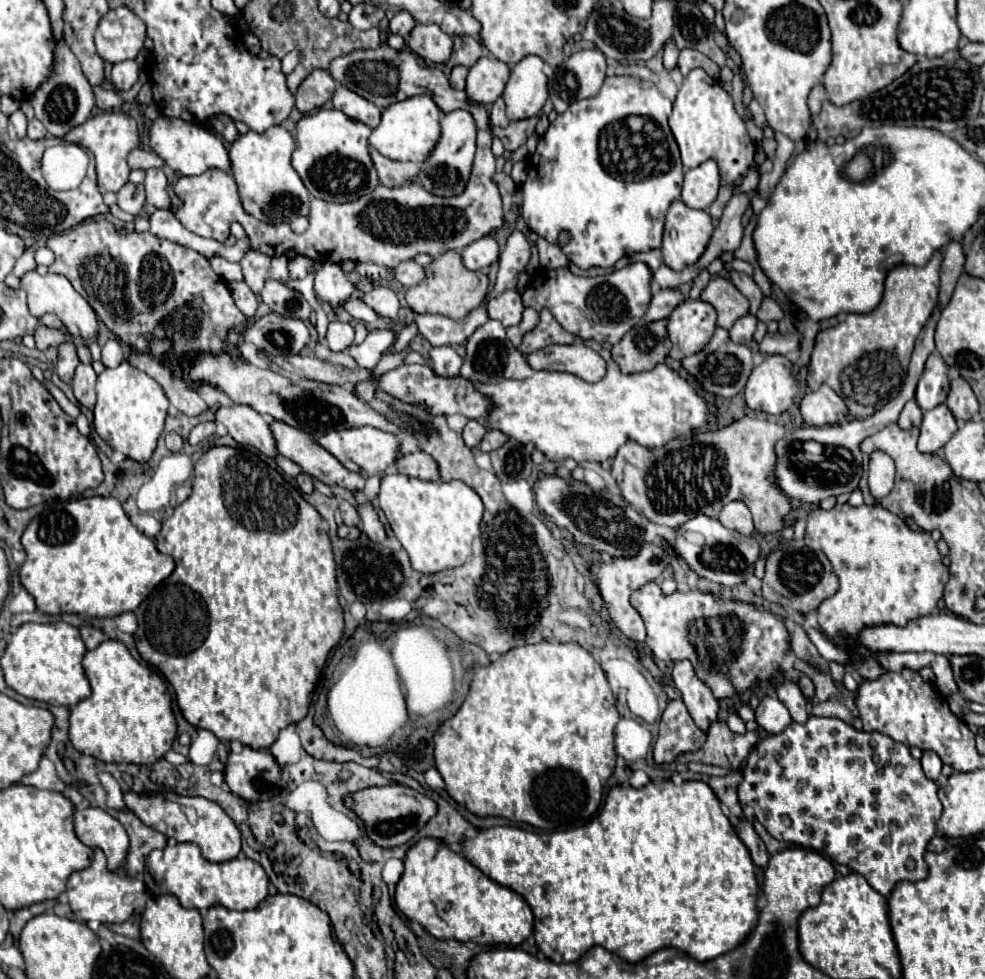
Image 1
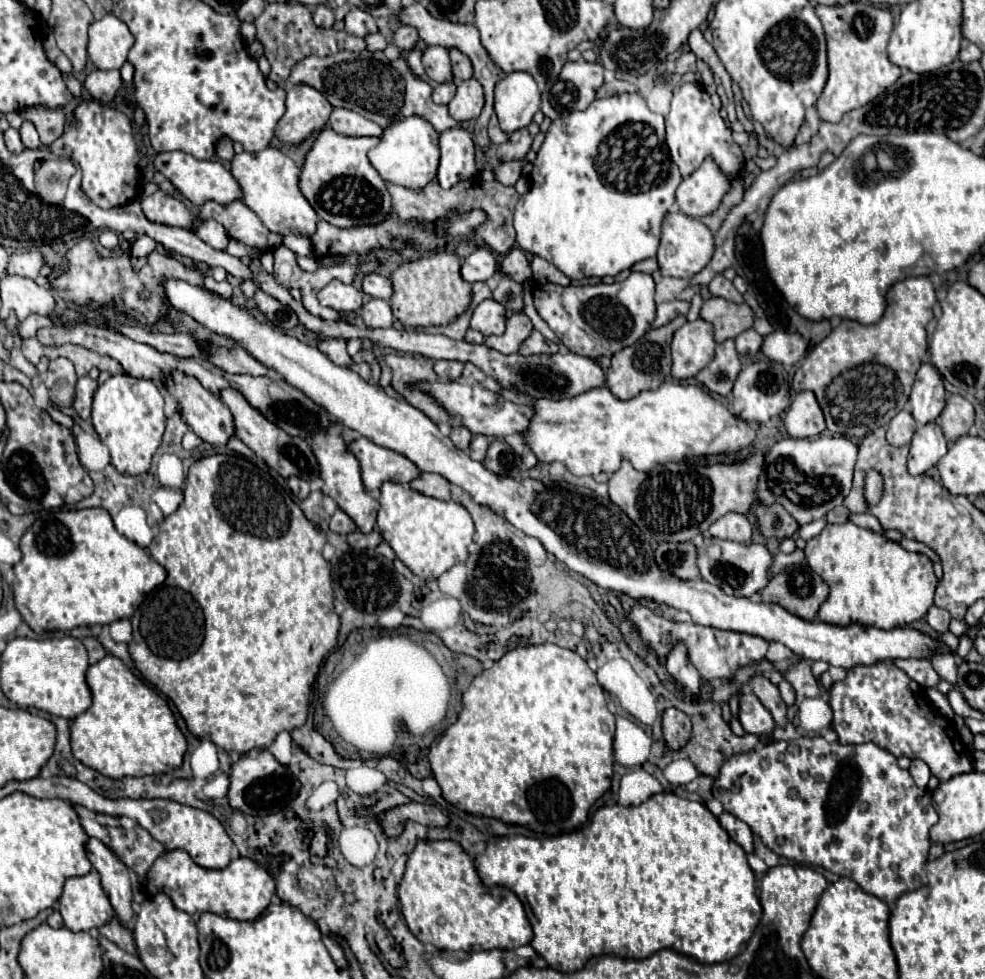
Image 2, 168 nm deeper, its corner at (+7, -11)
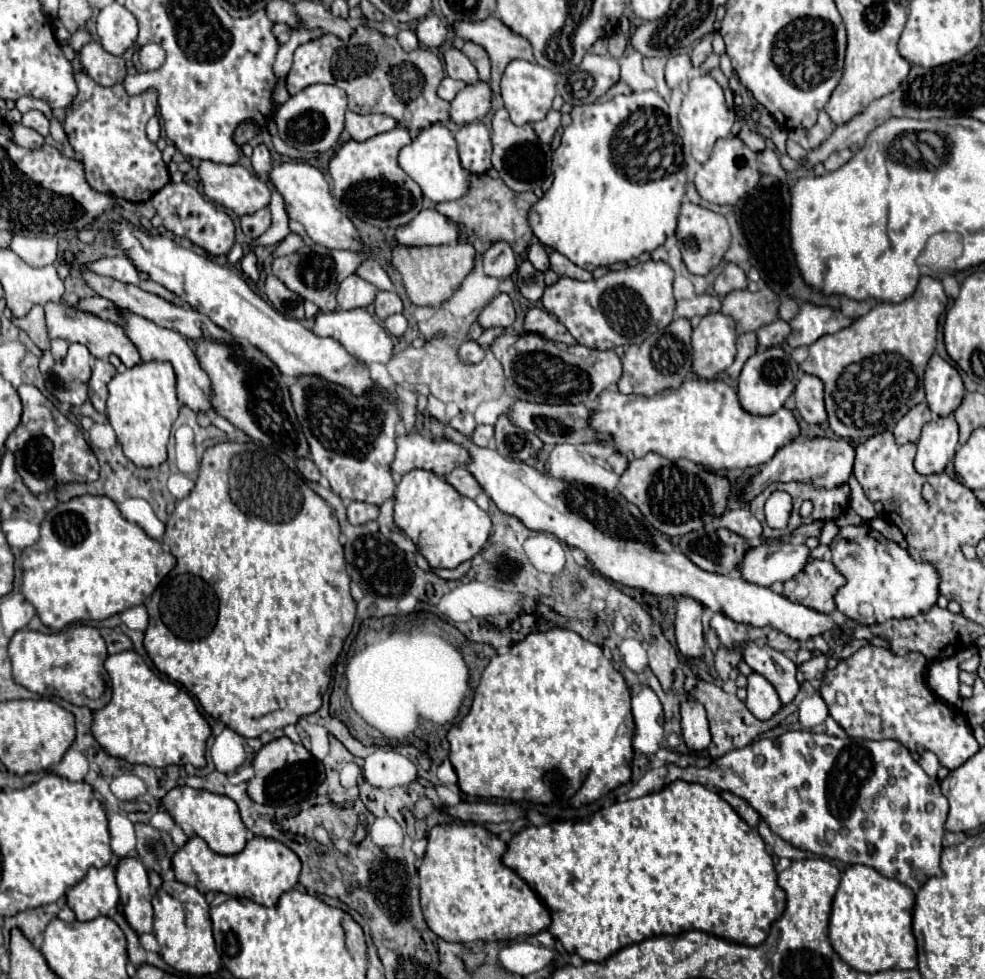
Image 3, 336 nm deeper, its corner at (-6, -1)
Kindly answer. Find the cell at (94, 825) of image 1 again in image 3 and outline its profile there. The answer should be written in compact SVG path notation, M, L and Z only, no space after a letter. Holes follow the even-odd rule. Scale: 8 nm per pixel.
M118 858L116 862L116 884L120 888L120 902L124 916L136 934L152 932L152 892L148 882L148 872L138 858Z

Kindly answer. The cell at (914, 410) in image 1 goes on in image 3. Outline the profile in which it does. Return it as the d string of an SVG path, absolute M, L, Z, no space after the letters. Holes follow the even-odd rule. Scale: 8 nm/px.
M926 402L916 404L912 410L908 410L908 414L904 418L900 418L900 422L894 426L894 438L898 444L906 444L906 442L916 442L920 438L922 426L930 422L930 408L926 406Z

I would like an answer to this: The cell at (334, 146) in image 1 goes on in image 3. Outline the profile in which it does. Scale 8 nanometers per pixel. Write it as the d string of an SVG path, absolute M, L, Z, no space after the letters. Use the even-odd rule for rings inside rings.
M402 126L376 134L364 142L342 142L342 146L330 160L330 178L332 196L346 216L364 220L366 224L372 224L382 232L388 230L390 234L398 226L410 222L424 208L420 186L396 162L398 150L408 142L410 134Z

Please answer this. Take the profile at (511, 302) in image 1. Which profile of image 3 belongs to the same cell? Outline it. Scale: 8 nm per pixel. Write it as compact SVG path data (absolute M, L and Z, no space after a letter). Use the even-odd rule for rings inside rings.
M498 294L496 298L492 298L488 302L488 306L480 312L478 322L482 328L492 328L492 326L500 326L500 328L510 328L516 320L516 310L514 310L514 302L508 294Z

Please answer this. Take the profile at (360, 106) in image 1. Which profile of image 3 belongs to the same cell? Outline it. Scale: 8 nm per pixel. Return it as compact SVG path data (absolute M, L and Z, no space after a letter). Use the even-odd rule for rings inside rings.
M346 110L346 130L358 142L392 128L396 128L396 120L386 114L356 114L352 110Z

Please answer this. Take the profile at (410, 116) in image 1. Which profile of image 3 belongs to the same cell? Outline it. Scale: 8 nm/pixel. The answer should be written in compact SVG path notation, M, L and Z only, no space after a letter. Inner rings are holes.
M432 124L418 132L416 138L398 154L398 166L422 188L422 194L432 202L458 200L468 188L468 172L460 166L456 140L444 124Z

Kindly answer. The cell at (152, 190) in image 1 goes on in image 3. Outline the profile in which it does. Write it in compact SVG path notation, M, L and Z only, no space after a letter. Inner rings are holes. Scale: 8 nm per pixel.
M168 182L162 190L158 190L152 196L152 206L164 220L164 226L176 234L192 240L194 244L202 246L210 254L228 254L234 246L234 222L230 216L220 208L216 208L214 202L206 200L194 186L186 182Z

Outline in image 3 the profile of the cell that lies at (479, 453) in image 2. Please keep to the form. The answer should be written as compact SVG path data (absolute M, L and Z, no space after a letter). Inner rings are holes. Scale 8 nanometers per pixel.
M476 426L474 434L472 434L472 440L478 444L478 446L488 446L488 442L494 438L494 426Z

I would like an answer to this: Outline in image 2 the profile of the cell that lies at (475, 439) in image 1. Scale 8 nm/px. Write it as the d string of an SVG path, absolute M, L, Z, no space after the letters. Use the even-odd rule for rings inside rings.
M459 426L459 428L453 428L453 430L451 430L449 438L453 440L453 444L455 444L457 448L467 450L467 448L469 448L469 442L471 442L471 438L473 438L473 434L471 434L465 426Z

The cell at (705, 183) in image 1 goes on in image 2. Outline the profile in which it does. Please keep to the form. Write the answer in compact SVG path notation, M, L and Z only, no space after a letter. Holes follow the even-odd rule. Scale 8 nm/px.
M709 156L703 160L699 170L683 178L683 182L677 188L677 202L683 214L701 218L719 208L729 188L731 176L727 176Z

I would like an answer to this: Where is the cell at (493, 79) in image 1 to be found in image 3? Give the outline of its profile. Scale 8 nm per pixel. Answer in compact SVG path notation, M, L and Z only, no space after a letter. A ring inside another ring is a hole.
M480 80L456 94L456 98L450 102L452 106L450 116L456 124L476 122L490 110L490 100L492 100L492 90L488 82Z

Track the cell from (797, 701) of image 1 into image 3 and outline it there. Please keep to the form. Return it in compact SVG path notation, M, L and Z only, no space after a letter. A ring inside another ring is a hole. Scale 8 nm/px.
M744 644L744 662L758 674L762 674L778 692L782 704L790 704L798 694L798 680L796 680L796 664L782 652L764 646L758 648L756 644Z

